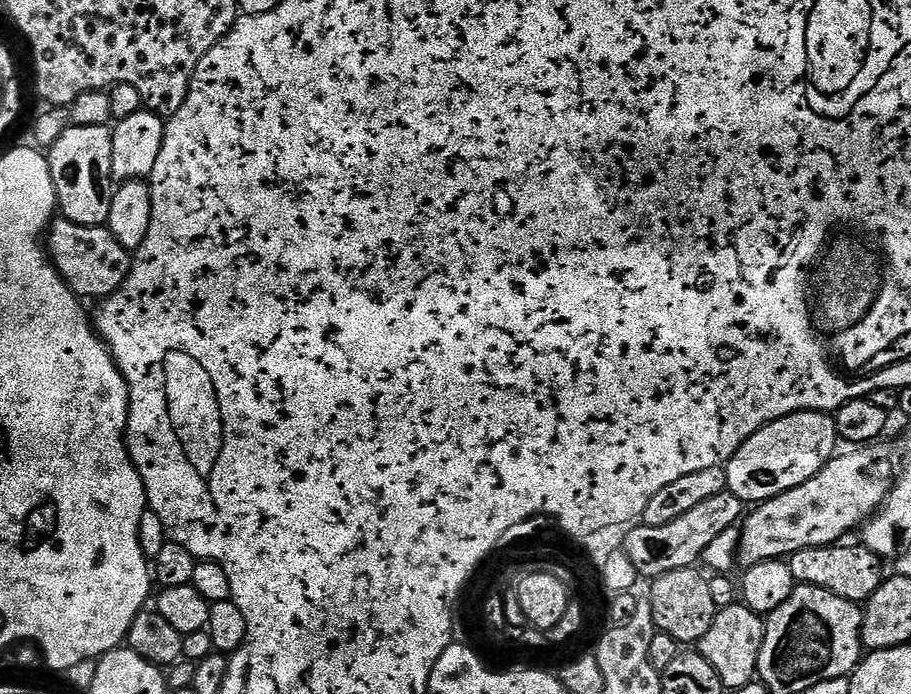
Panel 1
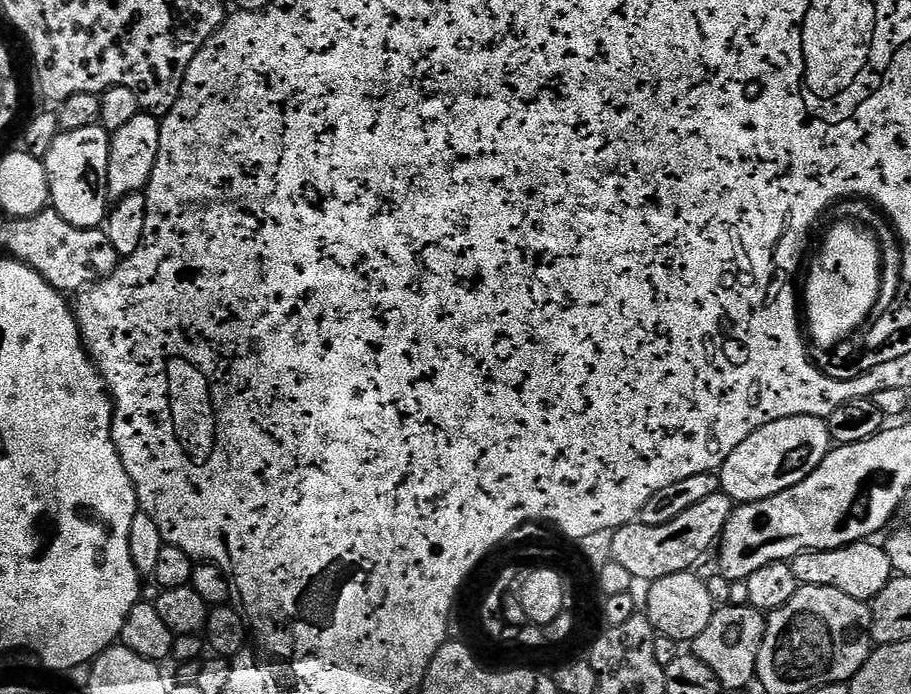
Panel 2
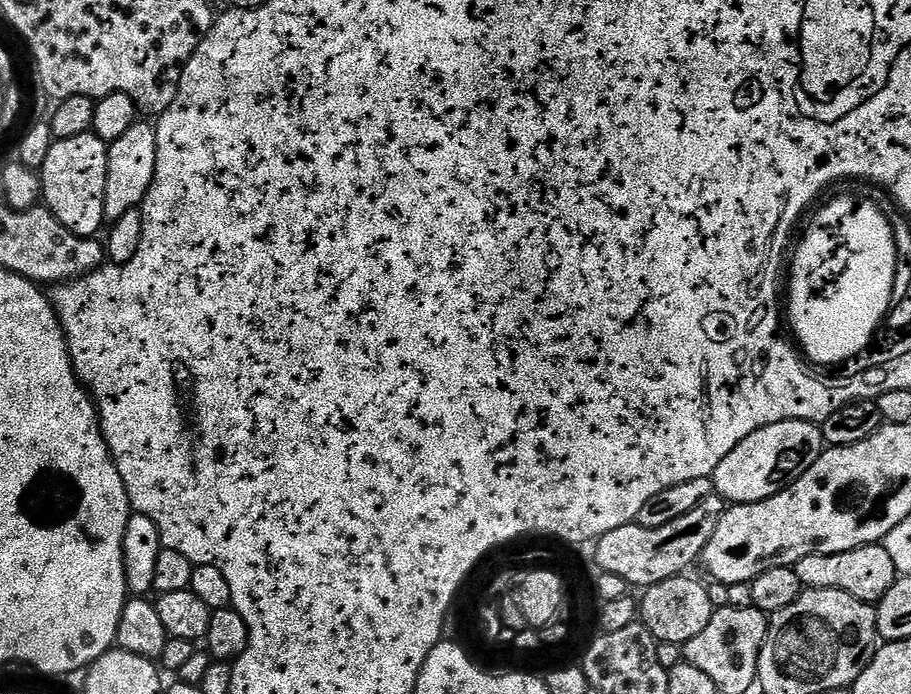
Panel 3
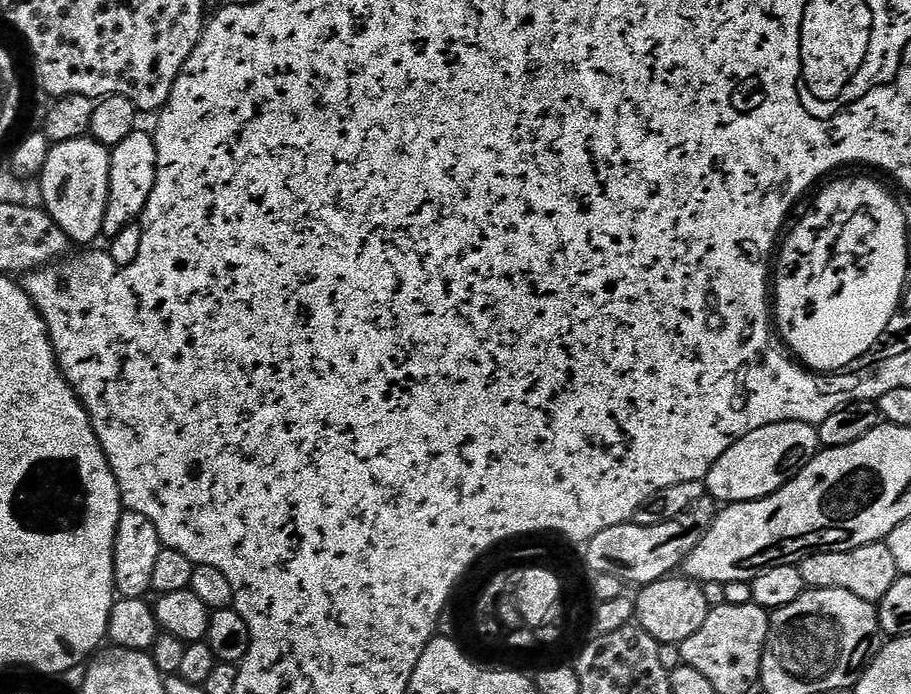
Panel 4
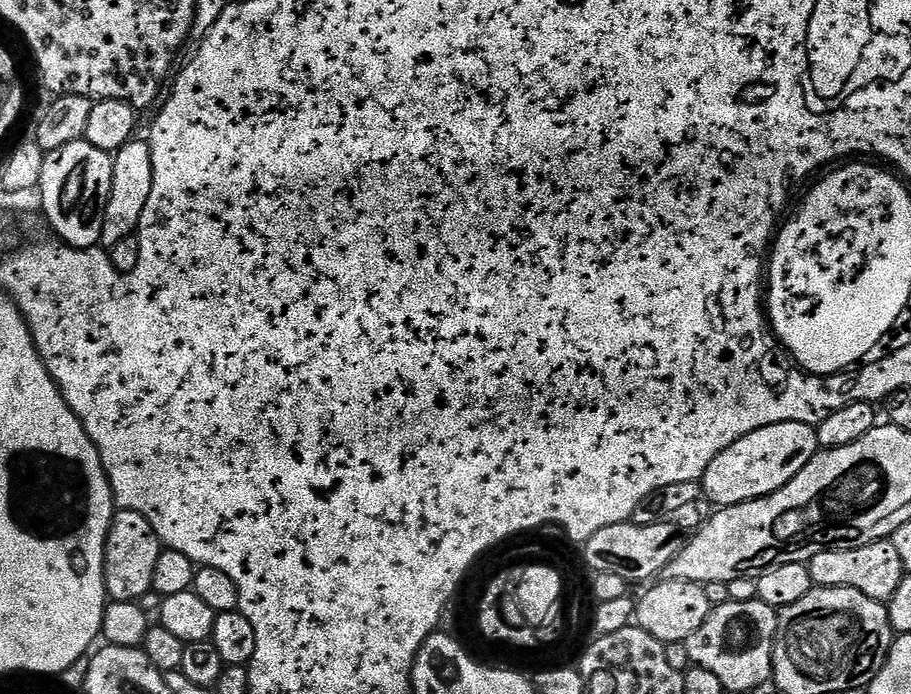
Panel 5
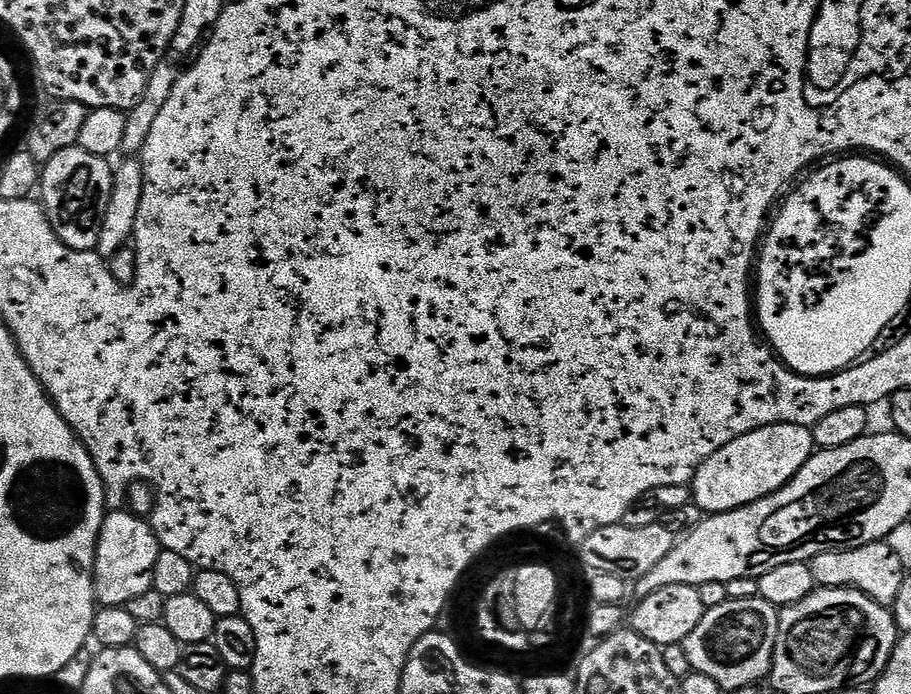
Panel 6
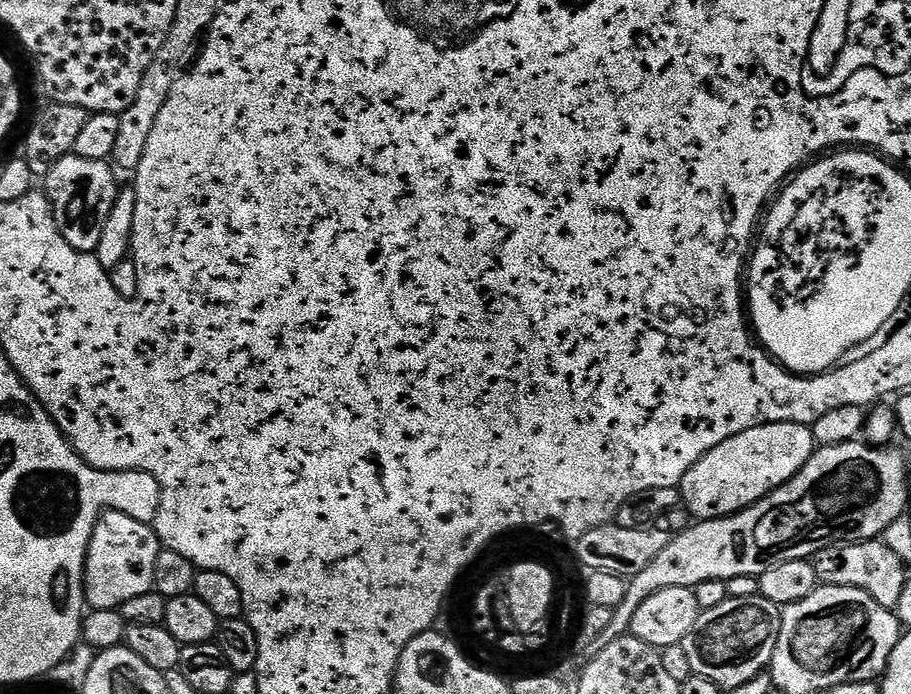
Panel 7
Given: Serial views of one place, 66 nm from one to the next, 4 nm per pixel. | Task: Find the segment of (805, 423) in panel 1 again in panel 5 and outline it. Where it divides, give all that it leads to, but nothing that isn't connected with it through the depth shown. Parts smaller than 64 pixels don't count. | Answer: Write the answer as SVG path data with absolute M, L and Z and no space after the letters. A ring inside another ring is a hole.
M778 422L770 426L762 426L762 430L754 430L746 434L746 438L738 438L726 450L710 462L702 481L702 496L705 501L716 504L720 508L729 508L735 504L745 504L756 500L759 496L769 496L778 491L790 478L794 478L816 456L816 430L813 425L802 422Z

